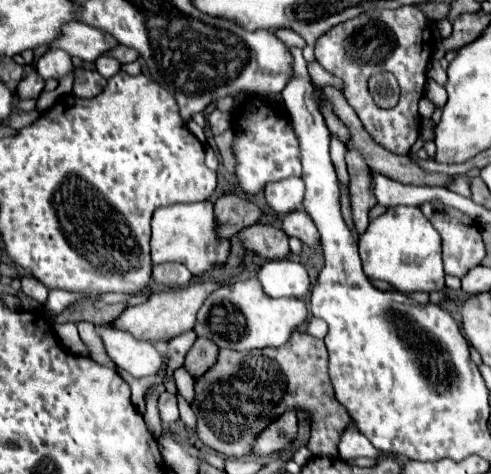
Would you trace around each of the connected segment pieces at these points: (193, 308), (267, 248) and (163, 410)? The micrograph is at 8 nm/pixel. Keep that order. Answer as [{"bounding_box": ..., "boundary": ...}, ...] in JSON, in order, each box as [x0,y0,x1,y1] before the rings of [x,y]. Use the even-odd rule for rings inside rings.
[{"bounding_box":[110,280,218,342],"boundary":[[[204,280],[204,282],[194,282],[194,284],[178,288],[178,290],[152,294],[146,302],[142,302],[138,306],[128,306],[110,326],[116,330],[122,328],[124,332],[130,332],[138,340],[168,342],[170,338],[192,330],[192,324],[196,322],[196,312],[200,310],[200,304],[208,298],[210,292],[214,292],[214,288],[218,288],[216,282]]]},{"bounding_box":[240,224,288,258],"boundary":[[[252,224],[240,232],[244,248],[258,252],[262,258],[288,258],[288,236],[272,224]]]},{"bounding_box":[160,392,178,426],"boundary":[[[162,392],[160,394],[160,418],[162,424],[168,426],[172,422],[178,420],[178,404],[176,404],[176,396],[170,392]]]}]

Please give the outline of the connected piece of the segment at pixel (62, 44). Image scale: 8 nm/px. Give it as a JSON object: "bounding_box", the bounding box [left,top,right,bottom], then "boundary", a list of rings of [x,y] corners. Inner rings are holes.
{"bounding_box":[52,22,118,62],"boundary":[[[70,22],[60,28],[58,38],[52,42],[52,48],[60,48],[70,56],[76,56],[84,62],[94,62],[100,54],[118,46],[114,38],[108,34],[80,22]]]}

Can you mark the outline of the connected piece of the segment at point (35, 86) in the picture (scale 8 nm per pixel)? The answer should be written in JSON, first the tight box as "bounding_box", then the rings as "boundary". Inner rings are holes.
{"bounding_box":[14,70,44,100],"boundary":[[[32,70],[28,72],[20,84],[14,88],[14,94],[20,98],[20,100],[28,100],[28,98],[38,98],[40,92],[44,90],[44,80],[40,80],[38,72]]]}

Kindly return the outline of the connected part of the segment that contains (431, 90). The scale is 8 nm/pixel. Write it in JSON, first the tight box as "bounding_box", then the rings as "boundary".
{"bounding_box":[424,80,446,108],"boundary":[[[428,80],[424,96],[426,96],[434,106],[438,106],[438,108],[442,108],[442,106],[446,104],[446,88],[440,86],[440,84],[436,84],[434,80]]]}

